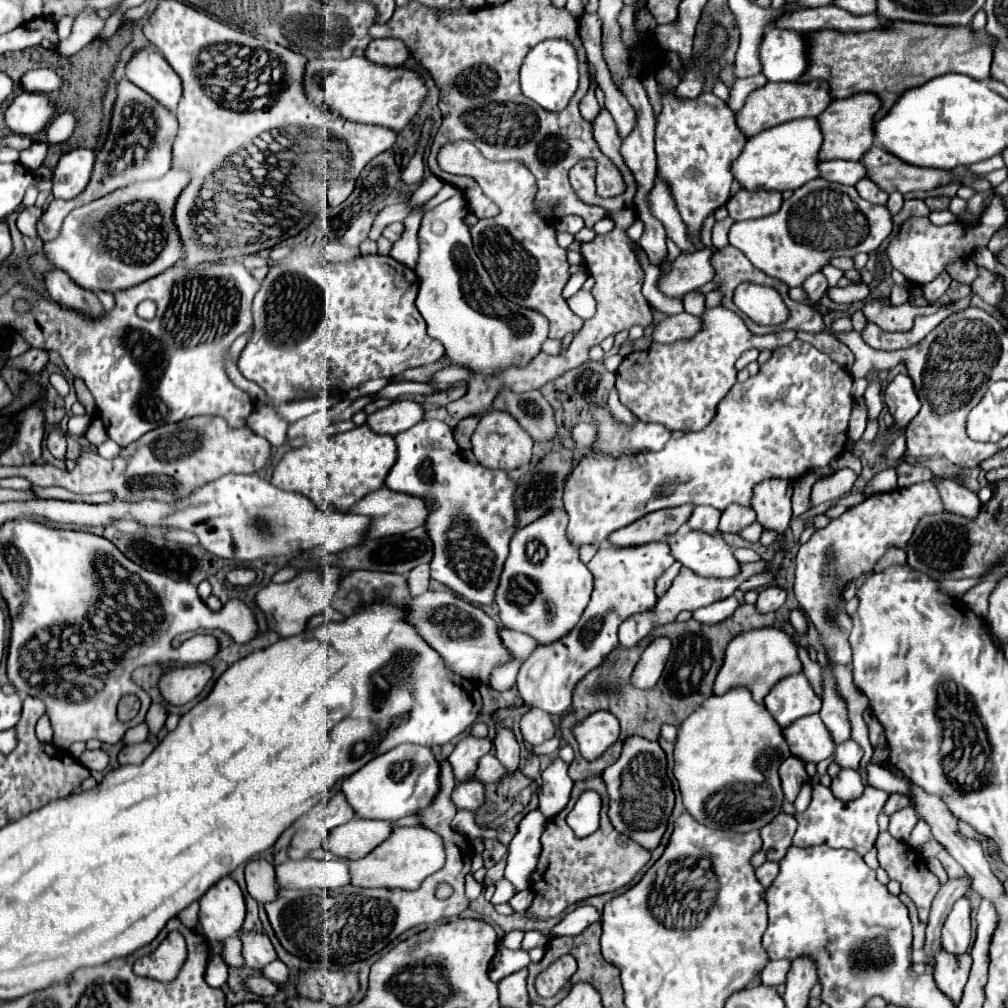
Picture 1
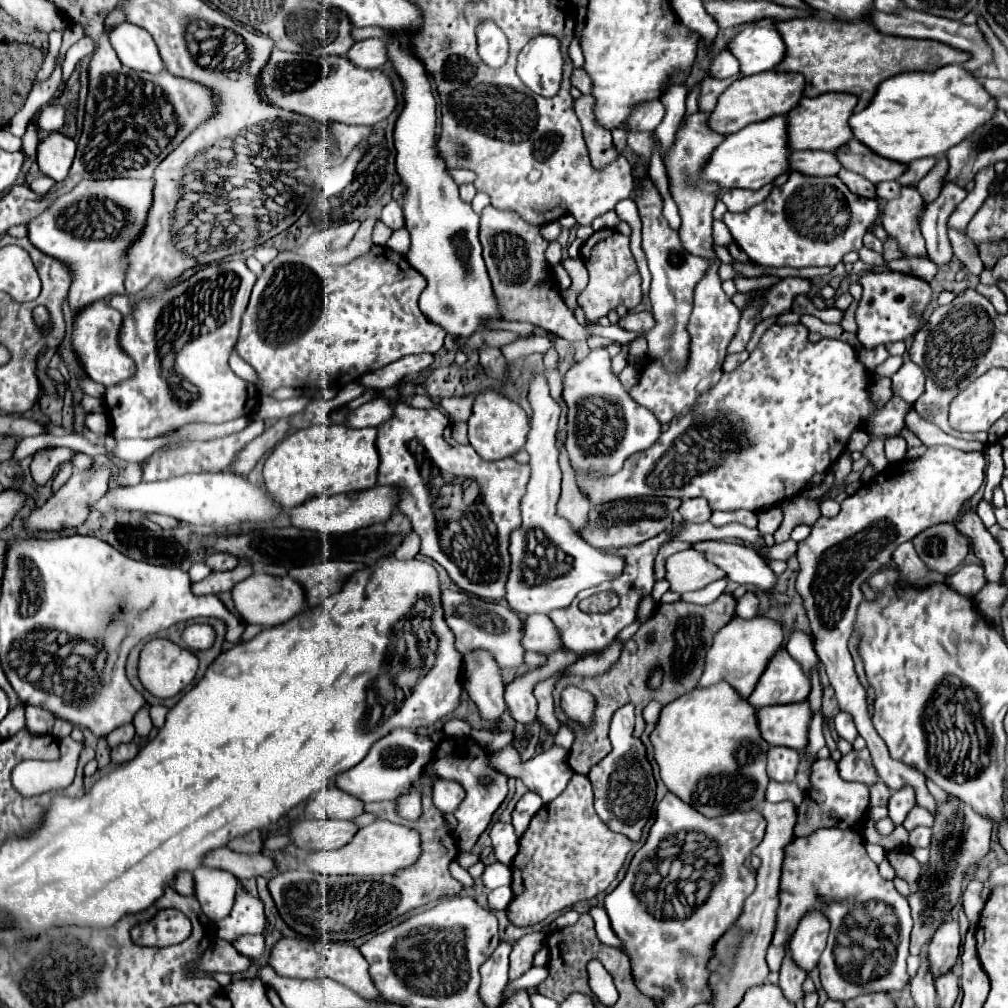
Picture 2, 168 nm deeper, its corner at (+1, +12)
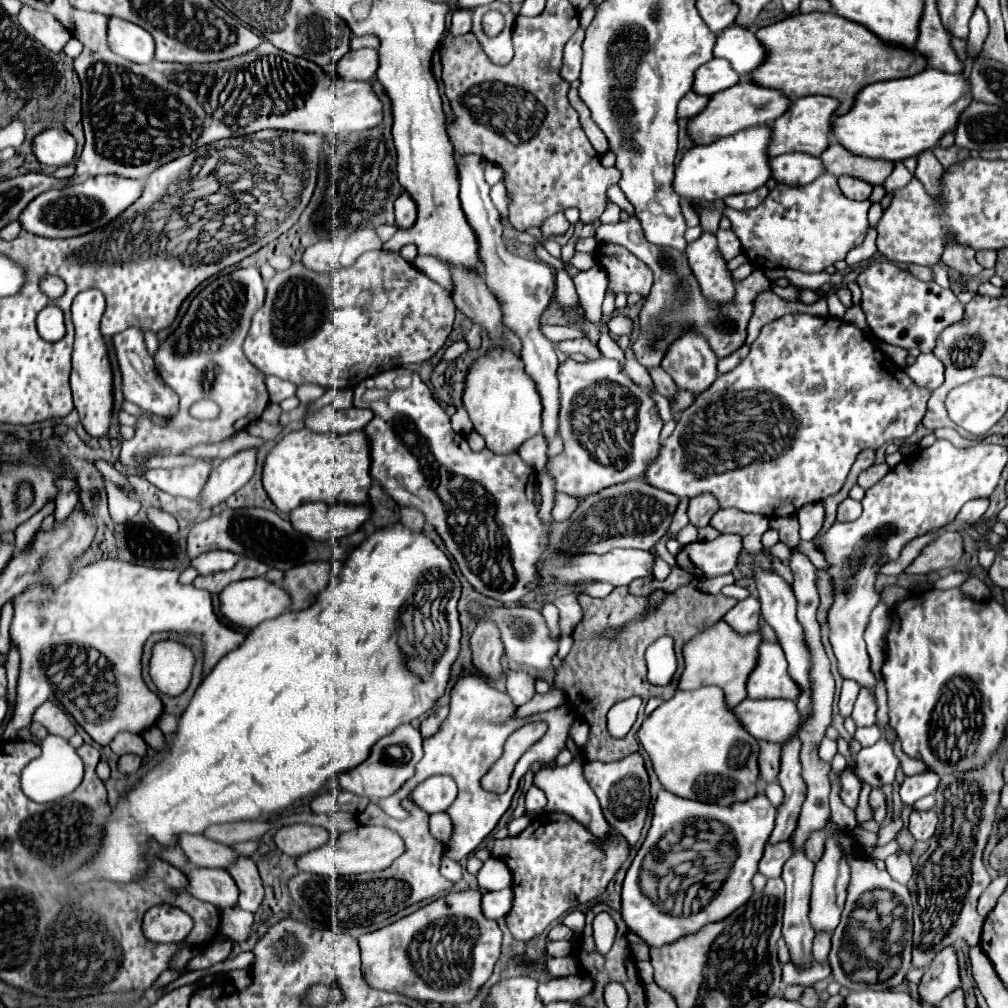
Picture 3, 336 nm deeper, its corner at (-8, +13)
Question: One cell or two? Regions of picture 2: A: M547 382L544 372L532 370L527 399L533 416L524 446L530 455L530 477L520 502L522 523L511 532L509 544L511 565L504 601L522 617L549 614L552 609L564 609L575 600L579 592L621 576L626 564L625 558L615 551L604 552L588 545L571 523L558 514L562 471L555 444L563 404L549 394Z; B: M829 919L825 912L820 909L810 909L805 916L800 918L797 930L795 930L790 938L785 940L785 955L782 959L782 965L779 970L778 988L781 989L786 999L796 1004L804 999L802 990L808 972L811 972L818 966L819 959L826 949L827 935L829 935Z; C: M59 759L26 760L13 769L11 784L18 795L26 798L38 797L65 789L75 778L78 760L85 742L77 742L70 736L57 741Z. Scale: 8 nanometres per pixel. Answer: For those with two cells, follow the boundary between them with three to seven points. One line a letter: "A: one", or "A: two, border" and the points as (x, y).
A: one
B: two, border (790, 938), (789, 950), (792, 958), (808, 971)
C: one

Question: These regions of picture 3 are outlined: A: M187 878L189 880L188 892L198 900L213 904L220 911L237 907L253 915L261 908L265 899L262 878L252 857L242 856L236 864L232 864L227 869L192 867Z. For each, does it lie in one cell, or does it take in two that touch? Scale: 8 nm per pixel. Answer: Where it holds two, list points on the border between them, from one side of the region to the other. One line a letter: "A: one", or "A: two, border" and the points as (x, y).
A: two, border (227, 868), (239, 890), (237, 906)

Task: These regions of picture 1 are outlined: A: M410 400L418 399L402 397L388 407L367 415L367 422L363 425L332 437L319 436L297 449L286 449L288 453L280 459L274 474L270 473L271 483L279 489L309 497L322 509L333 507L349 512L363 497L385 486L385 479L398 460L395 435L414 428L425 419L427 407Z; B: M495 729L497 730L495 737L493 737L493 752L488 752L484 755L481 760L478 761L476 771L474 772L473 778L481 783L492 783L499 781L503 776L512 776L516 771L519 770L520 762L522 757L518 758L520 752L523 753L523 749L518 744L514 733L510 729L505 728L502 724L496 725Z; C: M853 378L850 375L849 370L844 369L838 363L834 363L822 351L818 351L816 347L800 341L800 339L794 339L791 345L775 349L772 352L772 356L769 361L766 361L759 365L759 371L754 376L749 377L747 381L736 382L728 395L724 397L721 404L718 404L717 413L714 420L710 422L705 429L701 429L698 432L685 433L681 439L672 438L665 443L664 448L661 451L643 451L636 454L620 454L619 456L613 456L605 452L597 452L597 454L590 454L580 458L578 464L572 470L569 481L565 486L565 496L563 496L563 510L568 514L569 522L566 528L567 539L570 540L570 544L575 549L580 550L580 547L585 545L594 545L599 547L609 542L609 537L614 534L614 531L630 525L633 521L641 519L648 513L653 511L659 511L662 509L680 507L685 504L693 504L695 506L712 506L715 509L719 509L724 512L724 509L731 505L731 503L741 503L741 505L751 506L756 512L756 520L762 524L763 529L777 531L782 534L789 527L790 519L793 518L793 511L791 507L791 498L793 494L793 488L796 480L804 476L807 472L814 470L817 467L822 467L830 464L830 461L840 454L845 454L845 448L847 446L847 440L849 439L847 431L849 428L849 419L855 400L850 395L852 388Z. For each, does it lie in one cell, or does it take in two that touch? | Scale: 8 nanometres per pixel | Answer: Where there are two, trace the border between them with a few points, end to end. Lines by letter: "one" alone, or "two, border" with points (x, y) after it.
A: two, border (367, 421), (367, 424), (374, 431), (394, 436)
B: two, border (493, 751), (499, 763), (507, 775)
C: two, border (794, 482), (779, 477), (761, 480), (752, 489), (749, 499), (750, 505)

